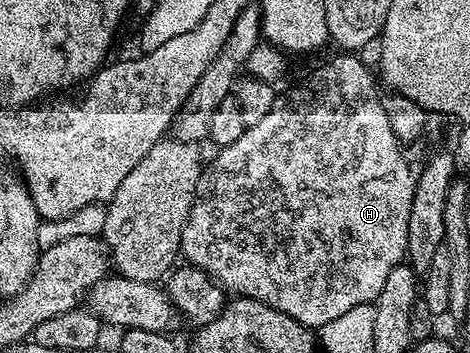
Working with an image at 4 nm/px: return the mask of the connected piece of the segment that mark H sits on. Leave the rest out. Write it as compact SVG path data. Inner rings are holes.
M338 55L342 56L320 65L311 76L304 77L295 88L288 89L283 96L282 93L275 95L272 110L268 110L264 118L247 126L244 134L240 134L240 138L236 138L232 146L224 146L215 151L214 161L211 164L209 161L200 174L194 205L190 208L182 231L180 249L184 260L186 256L187 265L203 268L227 293L235 297L246 296L249 300L259 300L278 312L296 318L296 322L311 330L320 330L328 322L332 322L332 318L348 314L352 306L373 304L378 299L388 274L392 274L392 270L406 260L408 214L412 214L412 194L416 179L415 169L410 169L410 164L402 153L403 145L396 138L396 134L392 134L392 126L388 126L388 114L384 114L382 96L374 89L375 73L370 73L354 57L357 55Z

